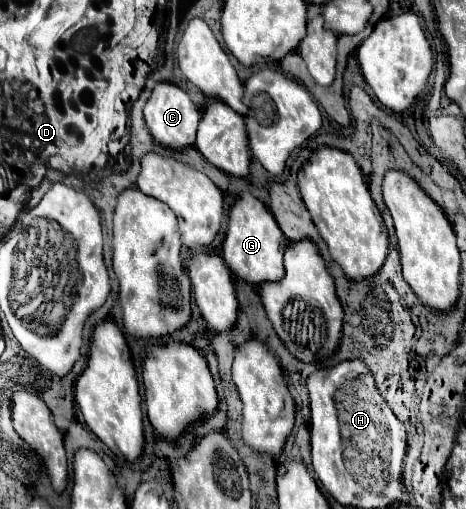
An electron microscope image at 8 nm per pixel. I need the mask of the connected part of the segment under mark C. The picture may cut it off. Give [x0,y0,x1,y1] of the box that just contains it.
[143,81,201,149]

